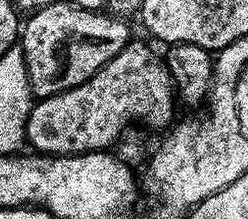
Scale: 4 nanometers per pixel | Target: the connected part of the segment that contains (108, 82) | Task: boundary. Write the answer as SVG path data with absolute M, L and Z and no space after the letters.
M133 39L115 59L95 71L87 83L79 83L79 87L71 87L59 95L40 98L25 120L25 139L37 148L34 150L38 154L51 157L105 151L132 121L142 121L149 129L168 130L175 121L173 101L175 86L164 60L151 46Z

